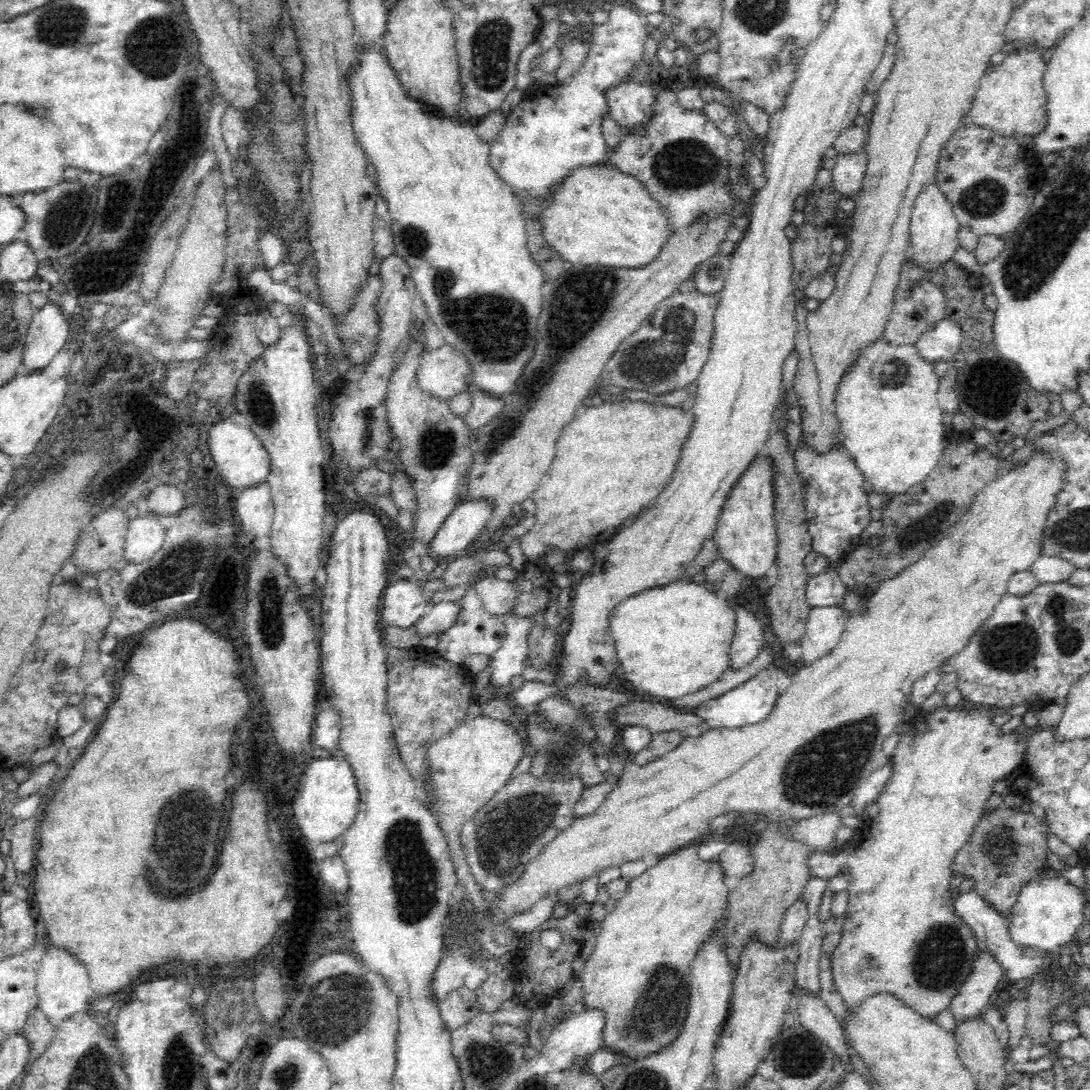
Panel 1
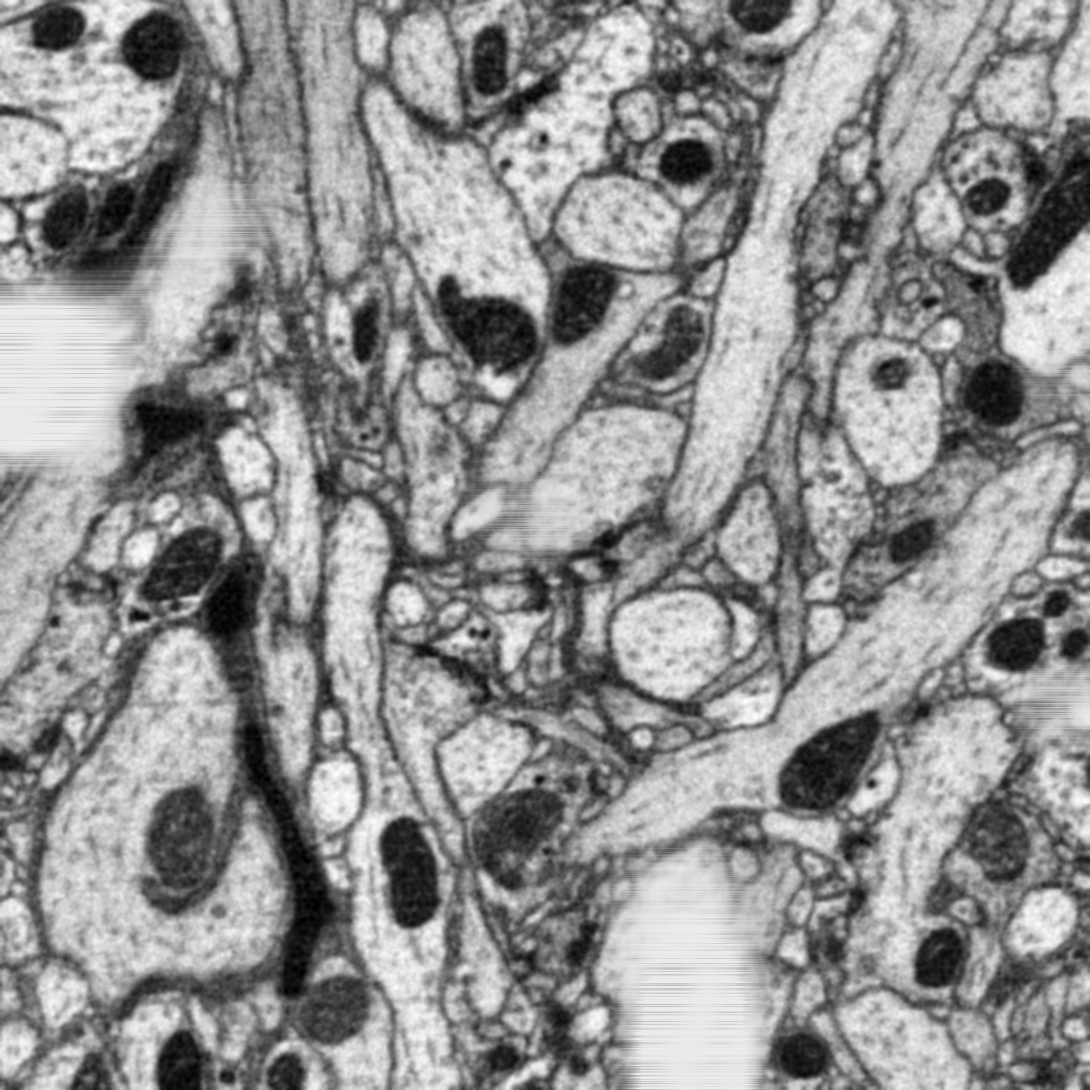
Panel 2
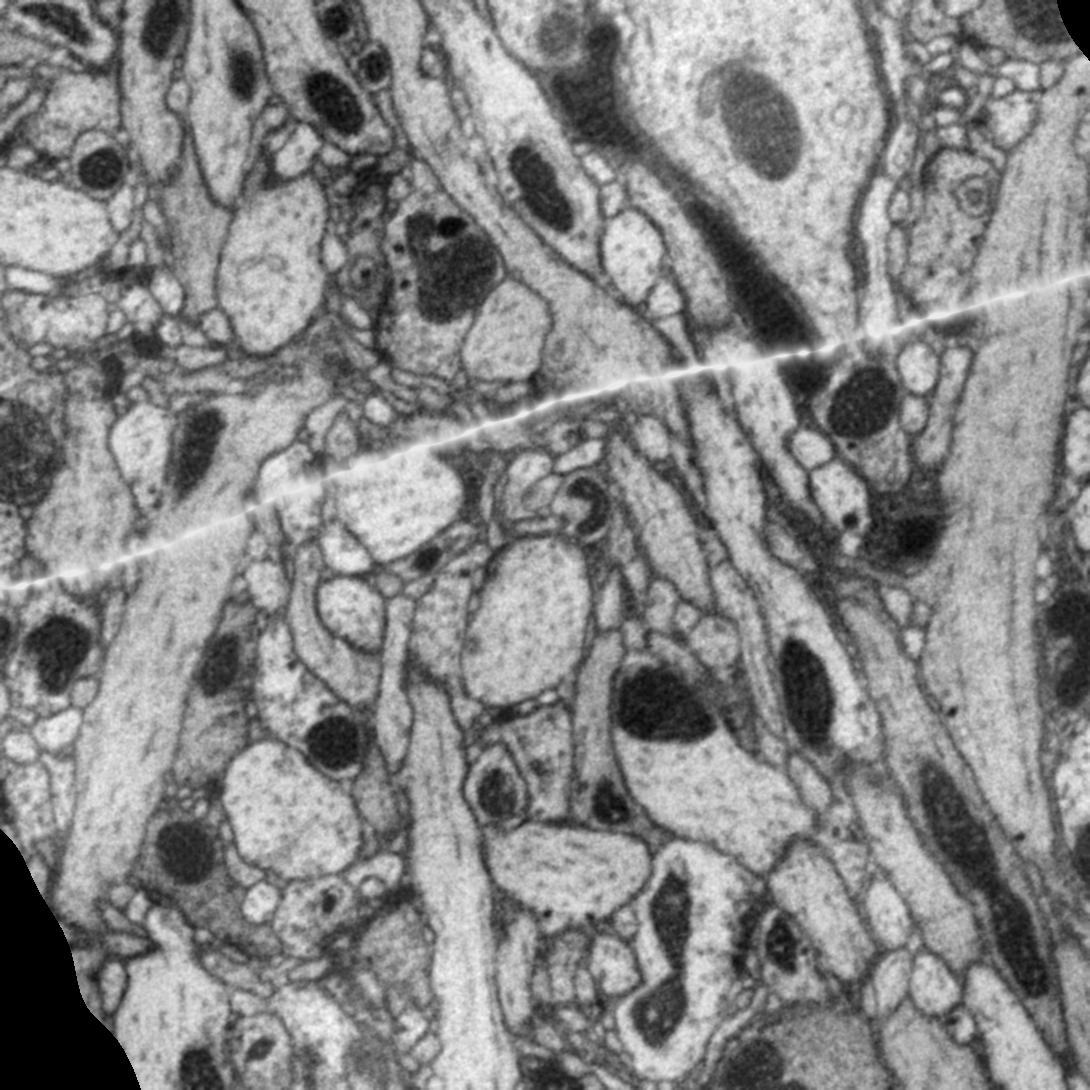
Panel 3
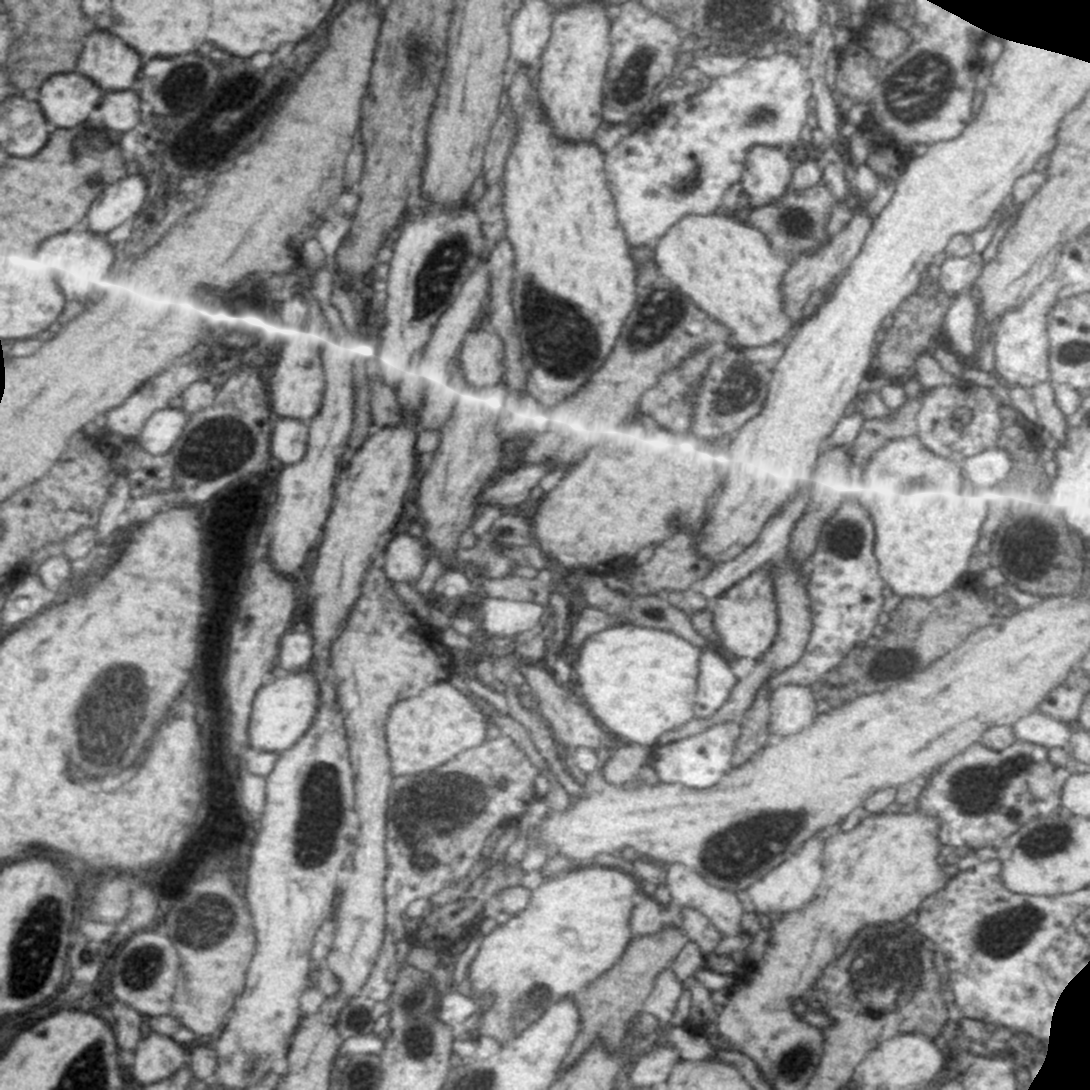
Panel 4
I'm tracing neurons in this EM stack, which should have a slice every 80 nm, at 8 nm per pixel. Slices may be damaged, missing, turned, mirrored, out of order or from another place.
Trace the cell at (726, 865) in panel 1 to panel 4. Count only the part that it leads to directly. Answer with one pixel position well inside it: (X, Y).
(645, 921)

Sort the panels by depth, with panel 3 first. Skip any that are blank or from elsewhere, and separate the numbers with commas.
3, 4, 2, 1

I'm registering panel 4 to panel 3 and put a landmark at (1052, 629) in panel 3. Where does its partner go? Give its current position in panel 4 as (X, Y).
(215, 150)

